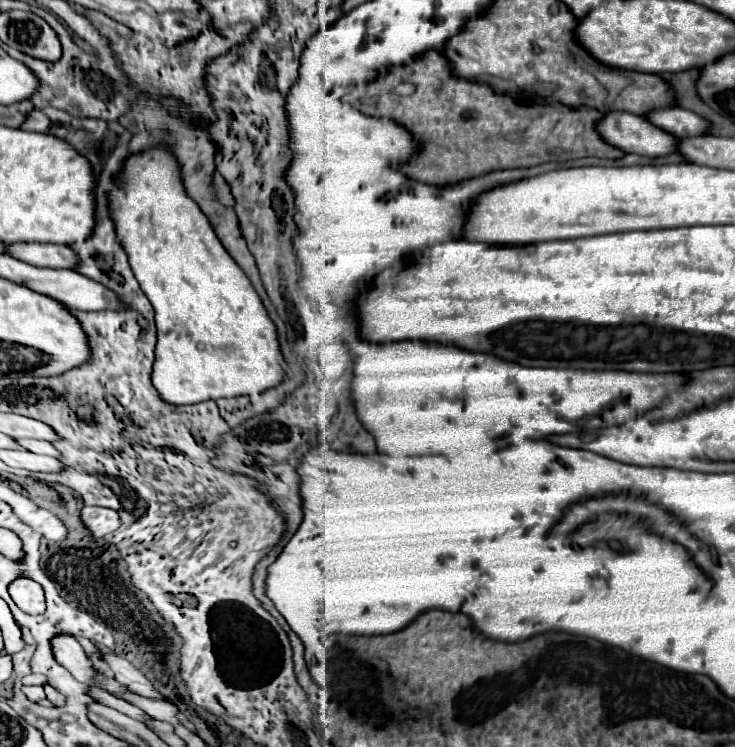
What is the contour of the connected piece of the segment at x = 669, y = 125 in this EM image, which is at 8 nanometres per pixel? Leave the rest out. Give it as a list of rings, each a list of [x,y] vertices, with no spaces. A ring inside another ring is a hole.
[[[667,107],[667,109],[649,111],[649,115],[645,115],[645,119],[651,121],[655,127],[667,131],[673,137],[701,135],[709,127],[709,123],[703,117],[695,115],[693,111],[681,109],[681,107]]]

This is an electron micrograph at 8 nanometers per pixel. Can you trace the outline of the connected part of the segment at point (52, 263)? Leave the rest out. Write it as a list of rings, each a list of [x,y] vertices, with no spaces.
[[[9,243],[5,245],[5,253],[37,267],[73,269],[77,265],[75,253],[69,247],[61,247],[55,243]]]

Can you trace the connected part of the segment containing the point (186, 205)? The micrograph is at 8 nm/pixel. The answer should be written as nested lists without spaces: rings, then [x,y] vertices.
[[[155,143],[153,147],[149,147],[147,151],[141,153],[133,153],[129,155],[129,159],[125,159],[125,167],[119,171],[117,175],[117,189],[109,191],[109,213],[115,225],[115,233],[119,237],[121,247],[127,251],[129,257],[129,265],[133,269],[135,279],[139,281],[143,293],[149,297],[153,309],[155,309],[155,323],[157,323],[157,349],[155,349],[155,365],[153,365],[153,387],[157,387],[157,393],[161,395],[161,399],[165,399],[165,403],[175,403],[175,405],[193,405],[193,403],[201,403],[201,401],[217,401],[221,397],[239,397],[239,395],[257,395],[263,393],[265,389],[271,389],[275,385],[279,385],[285,379],[285,369],[283,369],[283,357],[279,351],[279,341],[277,341],[277,333],[275,333],[275,325],[269,319],[259,295],[255,293],[253,285],[249,283],[247,275],[241,271],[241,267],[231,259],[231,255],[225,251],[225,247],[221,245],[219,237],[215,235],[209,219],[203,215],[203,211],[199,209],[199,205],[187,195],[185,187],[183,187],[183,179],[181,179],[181,165],[175,157],[175,153],[171,151],[171,147],[167,143]]]

